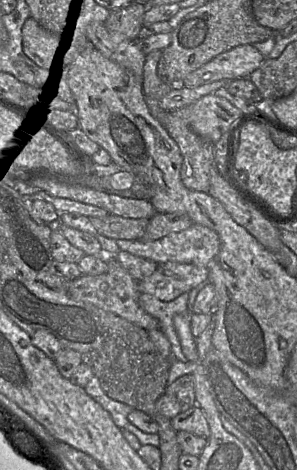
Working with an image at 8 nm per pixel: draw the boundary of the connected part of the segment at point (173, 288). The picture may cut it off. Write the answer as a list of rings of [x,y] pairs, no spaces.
[[[166,262],[159,264],[148,278],[137,281],[141,294],[151,294],[169,302],[207,280],[209,269],[191,263]]]

